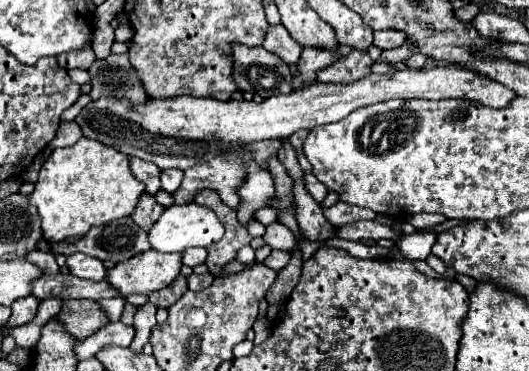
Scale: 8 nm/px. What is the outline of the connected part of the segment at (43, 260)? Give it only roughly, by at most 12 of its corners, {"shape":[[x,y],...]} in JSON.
{"shape":[[41,250],[29,252],[45,274],[59,274],[55,256]]}

